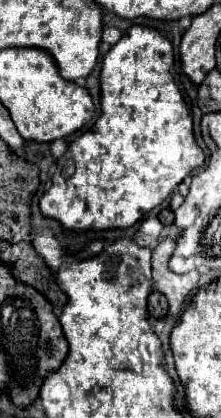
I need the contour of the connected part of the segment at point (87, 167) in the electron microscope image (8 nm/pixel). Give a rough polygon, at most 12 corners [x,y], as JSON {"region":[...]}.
{"region":[[133,26],[39,208],[129,228],[205,154],[171,42]]}

